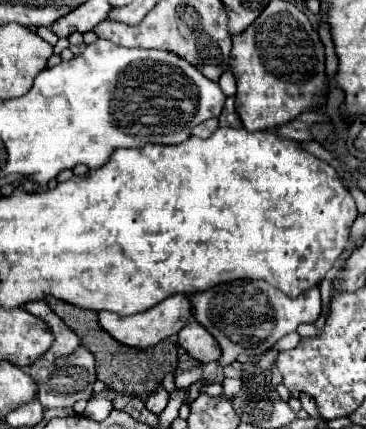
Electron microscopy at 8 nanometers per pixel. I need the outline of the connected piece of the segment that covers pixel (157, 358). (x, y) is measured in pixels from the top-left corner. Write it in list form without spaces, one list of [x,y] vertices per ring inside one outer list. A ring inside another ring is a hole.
[[[45,296],[45,302],[49,304],[49,308],[59,314],[59,318],[77,332],[77,336],[81,338],[81,344],[95,354],[95,370],[97,370],[97,378],[103,380],[109,388],[117,390],[117,392],[125,392],[125,394],[133,394],[133,396],[141,396],[141,400],[145,400],[163,380],[163,376],[171,370],[177,368],[177,346],[169,340],[159,342],[153,348],[145,348],[143,352],[139,348],[131,348],[125,346],[121,342],[117,342],[115,338],[111,338],[97,322],[97,312],[93,310],[83,310],[77,308],[73,304],[67,304],[63,300],[57,300],[53,296]]]

